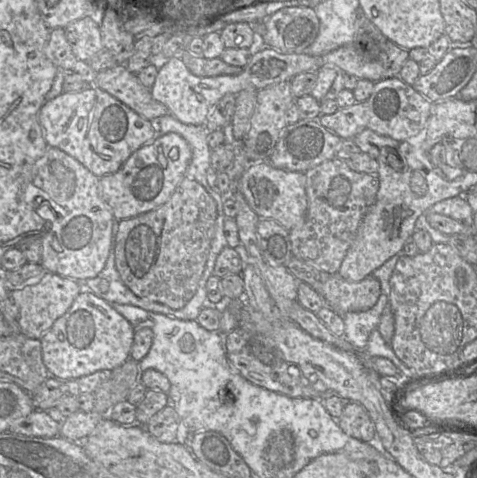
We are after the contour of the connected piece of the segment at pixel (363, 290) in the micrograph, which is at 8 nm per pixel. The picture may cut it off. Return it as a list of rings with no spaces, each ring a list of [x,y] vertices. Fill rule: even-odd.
[[[337,273],[322,285],[320,296],[326,306],[343,316],[348,312],[361,312],[372,308],[380,294],[380,282],[372,275],[359,282],[350,282]]]

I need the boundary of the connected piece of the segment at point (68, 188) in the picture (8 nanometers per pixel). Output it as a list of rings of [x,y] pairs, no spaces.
[[[47,147],[44,155],[33,165],[33,185],[41,189],[35,197],[39,205],[43,199],[58,213],[51,229],[41,237],[44,272],[58,274],[80,283],[96,277],[109,256],[112,230],[116,220],[100,192],[100,179],[76,159],[54,147]]]

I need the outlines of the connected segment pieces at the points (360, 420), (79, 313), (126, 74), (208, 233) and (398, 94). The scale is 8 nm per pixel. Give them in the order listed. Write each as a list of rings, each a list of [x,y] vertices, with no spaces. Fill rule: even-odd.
[[[346,402],[337,423],[347,435],[363,442],[369,442],[376,434],[374,423],[358,402]]]
[[[83,289],[68,311],[59,317],[41,340],[42,359],[50,376],[61,381],[78,379],[97,371],[112,371],[130,359],[135,328],[116,309],[93,292]]]
[[[125,64],[97,72],[94,86],[108,92],[146,120],[170,114],[168,108],[155,100],[151,90],[129,71]]]
[[[186,176],[165,204],[141,215],[117,221],[115,266],[123,283],[140,298],[175,310],[183,308],[195,295],[205,270],[217,217],[215,200],[199,182]]]
[[[397,76],[383,78],[375,82],[373,91],[367,100],[356,102],[347,108],[339,108],[331,115],[320,115],[318,120],[324,128],[335,133],[342,140],[353,140],[364,129],[370,129],[379,135],[403,142],[418,135],[424,129],[430,116],[432,104]]]

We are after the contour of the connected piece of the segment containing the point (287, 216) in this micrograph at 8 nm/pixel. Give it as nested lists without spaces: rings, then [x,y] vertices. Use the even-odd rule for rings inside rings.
[[[269,161],[248,166],[238,180],[234,180],[234,190],[239,190],[250,208],[260,219],[273,219],[290,231],[301,227],[306,219],[308,201],[306,196],[306,175],[275,168]]]

